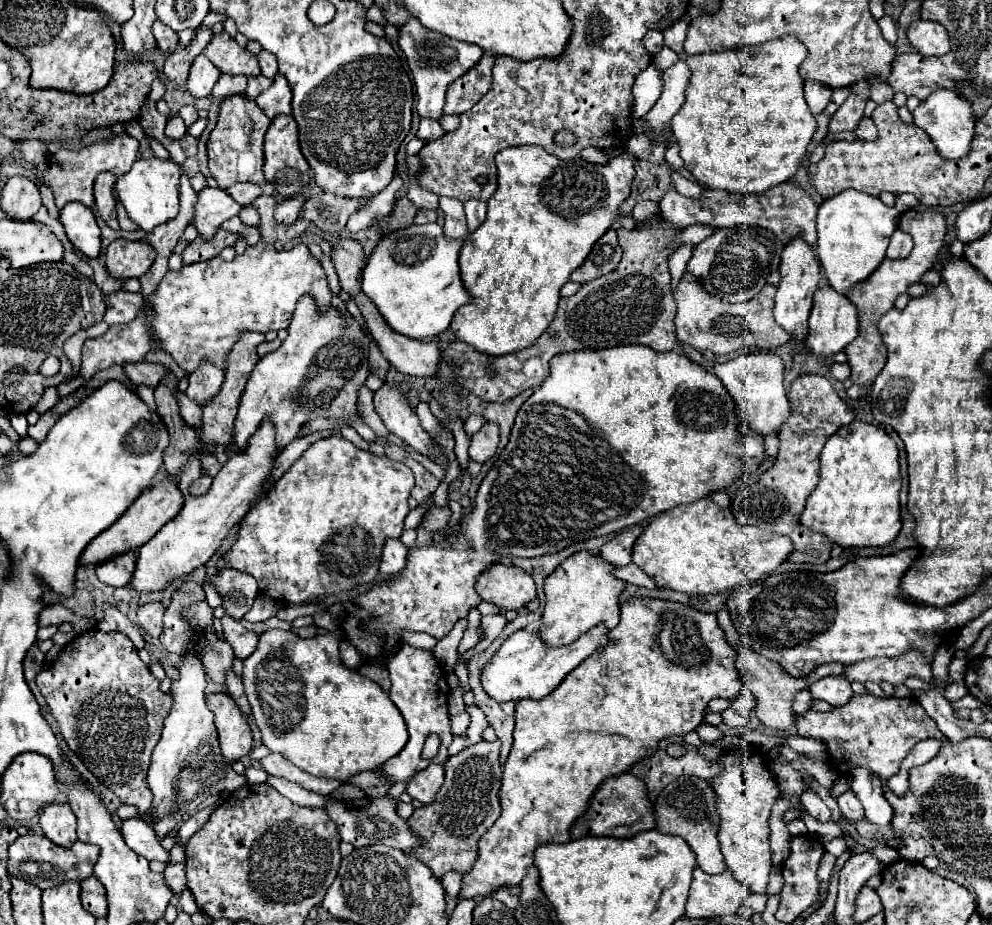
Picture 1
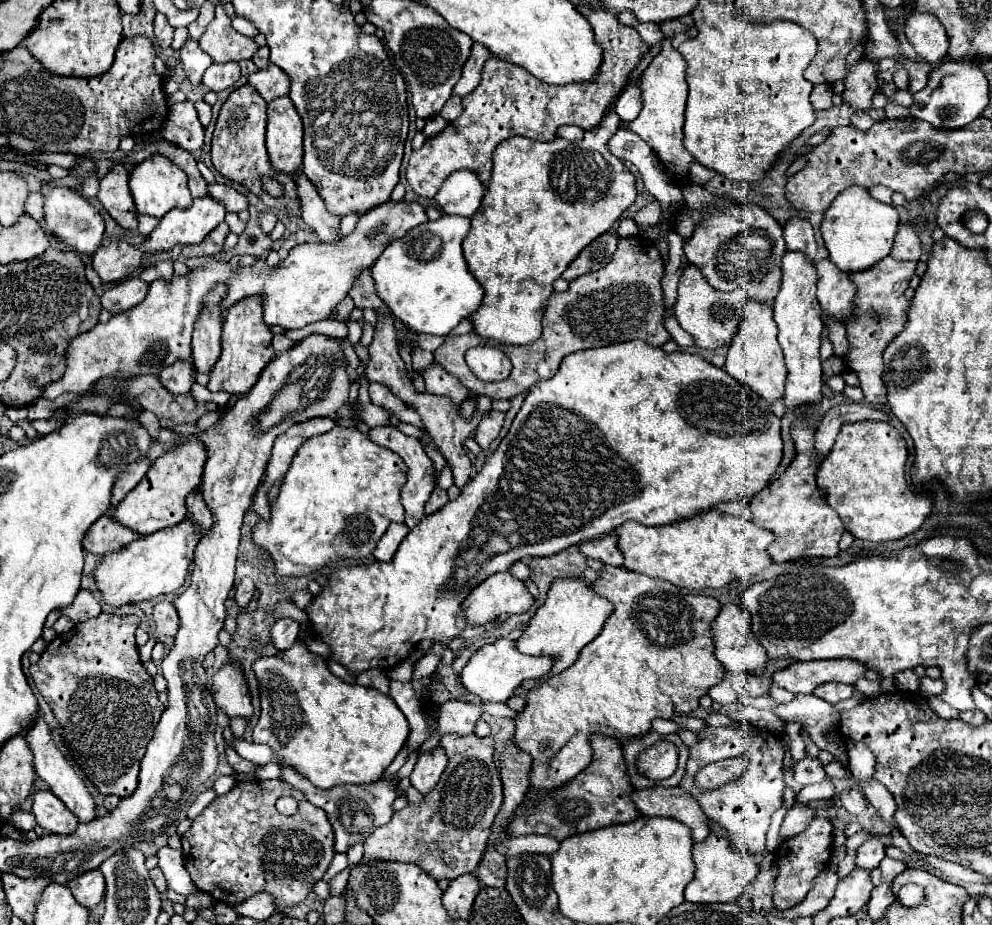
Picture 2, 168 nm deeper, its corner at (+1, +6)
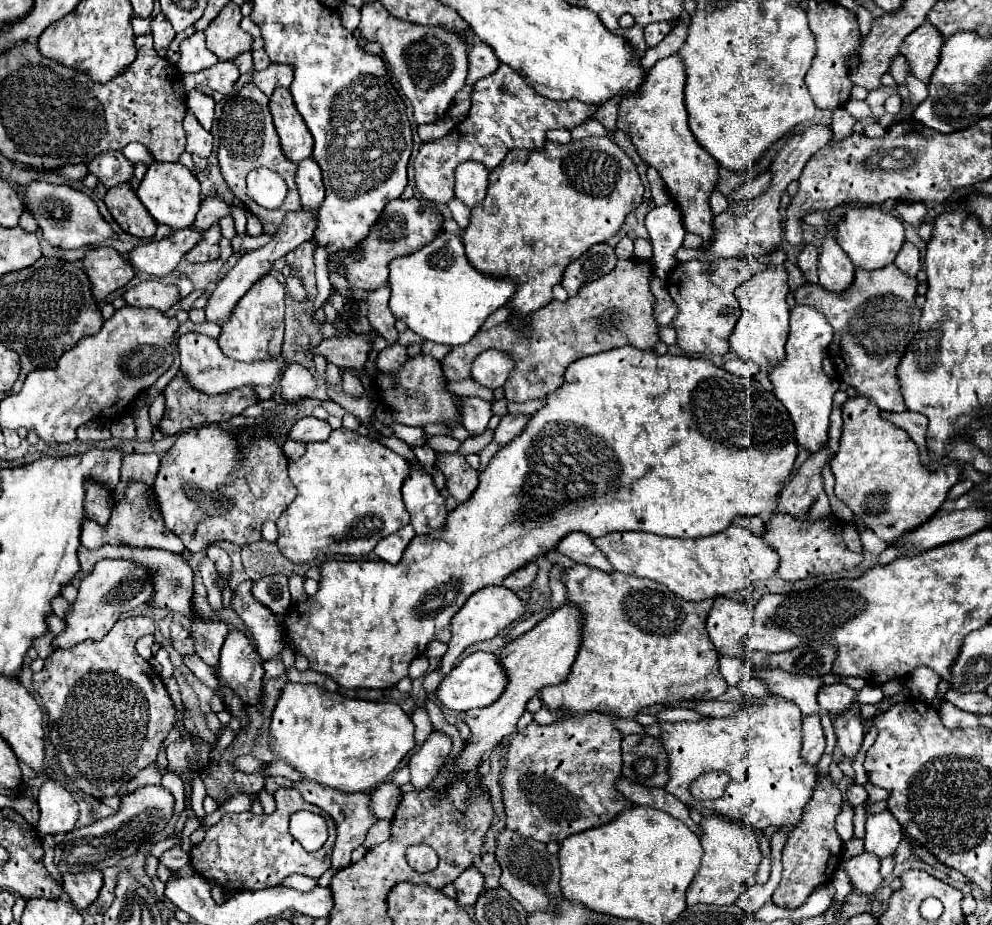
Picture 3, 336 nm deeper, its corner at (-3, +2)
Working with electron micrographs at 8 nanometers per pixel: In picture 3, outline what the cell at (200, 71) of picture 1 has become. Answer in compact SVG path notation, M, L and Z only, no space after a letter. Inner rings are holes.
M195 32L193 36L189 36L181 42L181 60L179 60L177 68L183 74L201 72L201 70L213 66L215 62L217 62L217 56L211 50L207 50L203 32Z

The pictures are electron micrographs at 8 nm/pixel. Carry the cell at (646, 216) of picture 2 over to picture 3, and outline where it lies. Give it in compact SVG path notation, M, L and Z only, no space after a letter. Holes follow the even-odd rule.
M639 238L639 240L635 240L635 258L639 258L639 260L649 260L651 258L651 242L649 240L643 240L643 238Z

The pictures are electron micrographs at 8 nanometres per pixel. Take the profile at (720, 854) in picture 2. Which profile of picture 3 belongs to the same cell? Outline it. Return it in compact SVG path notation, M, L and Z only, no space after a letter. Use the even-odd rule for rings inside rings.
M711 814L701 820L701 866L689 884L687 890L687 906L695 904L733 904L739 894L747 888L755 886L755 876L761 864L759 836L755 830L741 820L731 820L721 814Z

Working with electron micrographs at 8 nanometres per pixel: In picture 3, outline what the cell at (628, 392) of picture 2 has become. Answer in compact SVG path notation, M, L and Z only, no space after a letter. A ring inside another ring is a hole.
M631 346L613 348L607 352L595 354L595 356L585 356L573 362L573 366L569 366L569 370L565 372L563 386L547 396L547 406L533 414L527 430L493 456L487 470L479 474L479 486L475 494L465 504L459 504L453 512L449 512L445 530L433 532L429 538L415 536L411 544L407 546L407 550L403 552L403 558L395 566L385 560L363 560L363 562L327 560L323 562L317 594L313 598L307 598L305 602L293 602L283 616L285 640L287 644L293 642L291 644L293 650L297 654L303 654L309 660L311 670L327 674L341 688L375 688L375 690L391 688L401 678L407 676L407 666L411 664L413 658L425 652L429 642L433 640L449 642L451 638L449 622L453 614L465 604L465 598L469 598L469 594L489 584L501 584L503 578L507 578L511 572L515 572L517 568L533 560L535 556L543 556L545 552L553 550L553 546L557 546L557 542L565 534L581 530L597 538L597 536L605 536L607 532L617 532L617 530L641 530L641 532L653 532L653 534L675 536L675 538L713 536L725 530L733 522L735 516L771 514L777 508L777 498L779 498L779 492L783 490L783 482L793 472L797 452L799 450L797 450L797 440L795 440L795 428L793 428L789 412L769 390L765 390L759 384L757 378L733 376L727 370L715 366L713 362L705 358L689 358L689 356L673 356L673 354L657 356L655 352L643 352Z

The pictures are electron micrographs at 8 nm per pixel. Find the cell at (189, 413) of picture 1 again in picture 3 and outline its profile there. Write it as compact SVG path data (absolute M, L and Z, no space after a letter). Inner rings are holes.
M189 332L189 334L183 334L179 338L179 352L181 352L181 372L197 390L201 390L205 394L223 394L223 392L229 392L233 388L245 386L245 384L271 386L285 368L283 356L269 358L269 360L257 360L251 364L231 360L221 352L217 340L203 336L203 334L197 334L197 332Z

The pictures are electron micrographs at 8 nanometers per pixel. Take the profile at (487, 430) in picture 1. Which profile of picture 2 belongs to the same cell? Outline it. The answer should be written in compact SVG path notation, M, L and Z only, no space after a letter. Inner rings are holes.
M491 410L491 412L479 422L479 428L477 428L477 434L475 434L475 442L477 442L483 450L487 450L489 444L499 436L501 426L503 426L503 418L505 418L503 412Z

